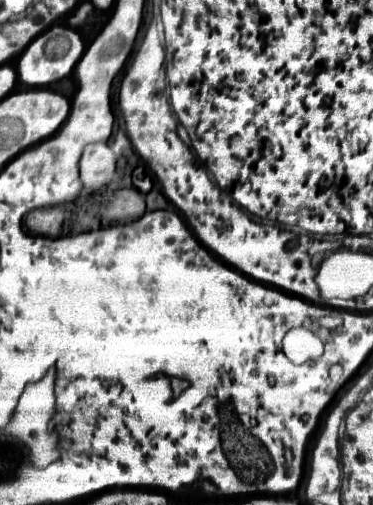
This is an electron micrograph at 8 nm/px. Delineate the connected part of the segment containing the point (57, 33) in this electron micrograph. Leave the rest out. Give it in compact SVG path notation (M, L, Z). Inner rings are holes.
M54 25L26 47L26 51L22 53L22 57L18 61L18 77L20 77L22 83L32 85L32 87L50 85L50 83L60 81L62 77L66 77L76 67L82 53L84 53L82 37L70 27Z

